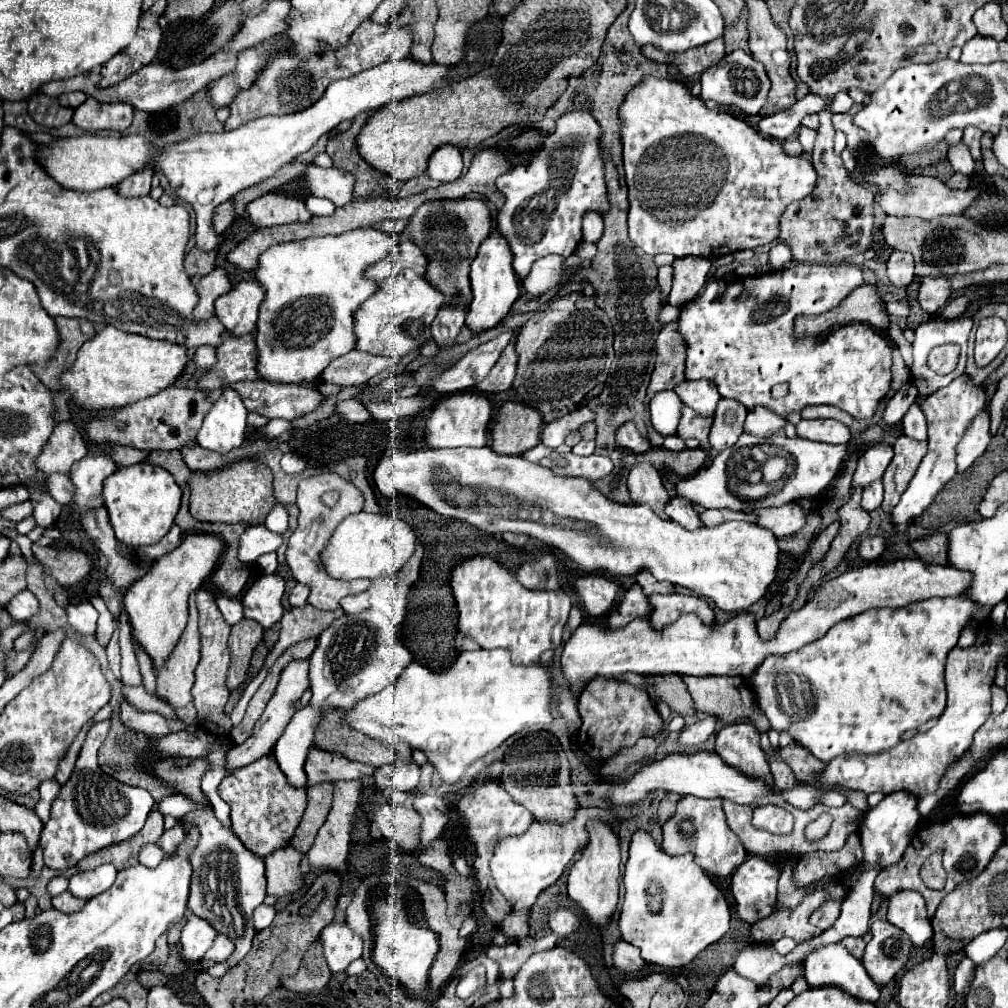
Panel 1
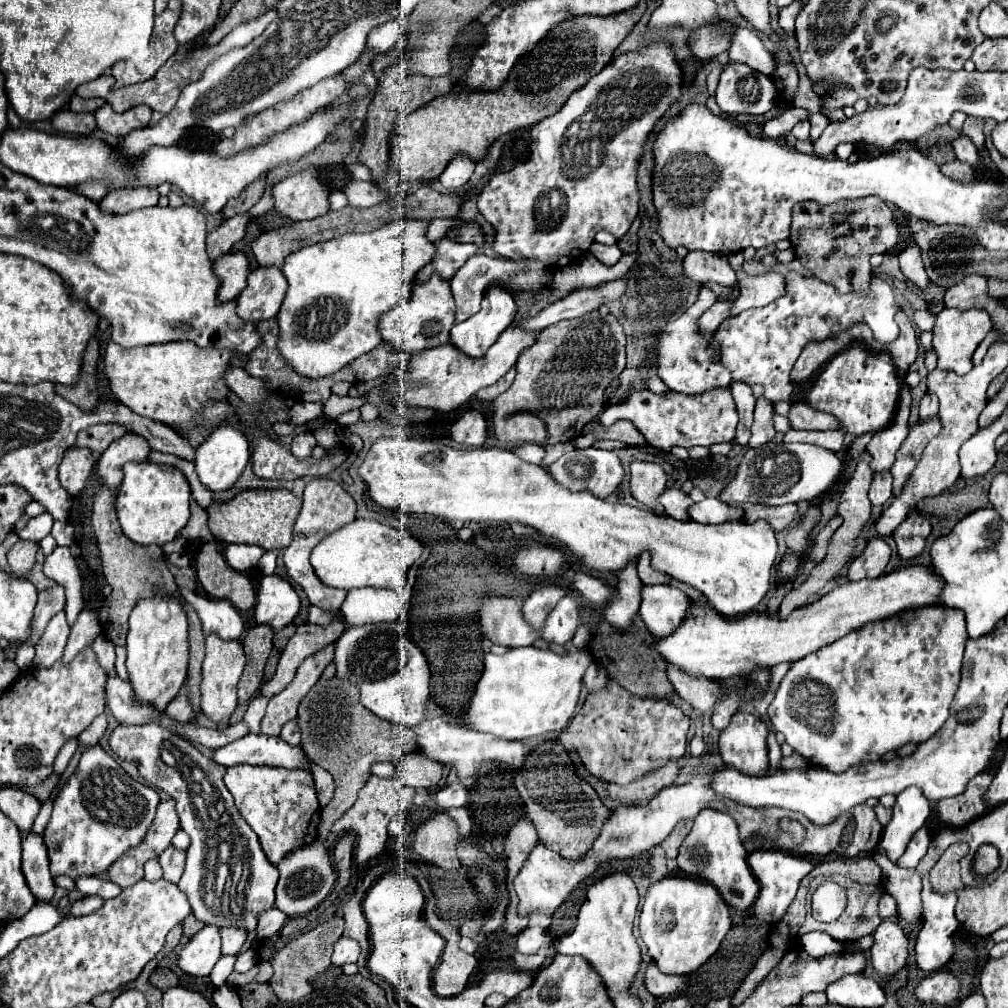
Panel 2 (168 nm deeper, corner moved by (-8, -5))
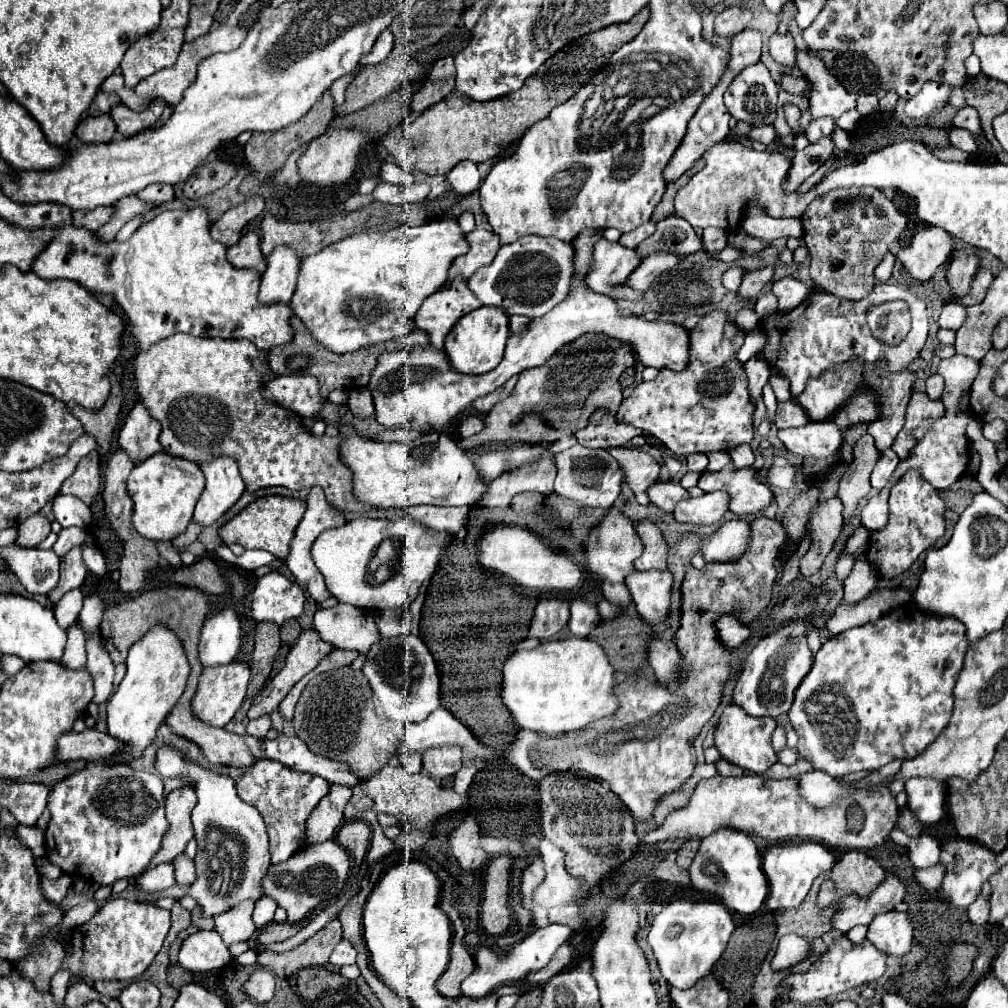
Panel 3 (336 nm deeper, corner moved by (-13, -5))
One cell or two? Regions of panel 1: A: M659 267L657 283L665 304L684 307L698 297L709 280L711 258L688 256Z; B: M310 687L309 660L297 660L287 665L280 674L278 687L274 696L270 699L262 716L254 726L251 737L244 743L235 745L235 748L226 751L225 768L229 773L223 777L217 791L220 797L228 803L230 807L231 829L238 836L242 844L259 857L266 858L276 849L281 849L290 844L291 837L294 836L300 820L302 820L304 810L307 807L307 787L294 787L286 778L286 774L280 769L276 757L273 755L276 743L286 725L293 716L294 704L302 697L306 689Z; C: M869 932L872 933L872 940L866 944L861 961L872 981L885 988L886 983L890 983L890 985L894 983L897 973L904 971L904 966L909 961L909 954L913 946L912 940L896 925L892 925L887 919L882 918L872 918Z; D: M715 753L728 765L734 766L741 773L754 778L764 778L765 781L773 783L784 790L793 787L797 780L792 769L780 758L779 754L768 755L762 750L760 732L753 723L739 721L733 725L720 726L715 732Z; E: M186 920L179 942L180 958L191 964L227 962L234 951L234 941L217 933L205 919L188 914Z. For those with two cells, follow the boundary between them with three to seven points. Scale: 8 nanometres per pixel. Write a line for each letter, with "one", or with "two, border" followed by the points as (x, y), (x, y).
A: two, border (672, 264), (672, 284), (667, 297), (664, 299)
B: two, border (272, 754), (265, 754), (244, 766), (228, 771)
C: one
D: two, border (765, 754), (769, 768), (772, 782)
E: two, border (217, 933), (213, 938), (211, 947), (202, 958), (203, 960)

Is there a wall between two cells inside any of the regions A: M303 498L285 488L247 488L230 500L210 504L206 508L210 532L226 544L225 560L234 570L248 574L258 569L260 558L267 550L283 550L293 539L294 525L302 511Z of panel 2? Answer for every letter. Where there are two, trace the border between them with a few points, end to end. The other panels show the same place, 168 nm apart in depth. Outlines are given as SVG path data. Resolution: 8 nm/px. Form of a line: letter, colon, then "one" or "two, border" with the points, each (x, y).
A: two, border (226, 545), (228, 543), (256, 543), (261, 545), (266, 551)

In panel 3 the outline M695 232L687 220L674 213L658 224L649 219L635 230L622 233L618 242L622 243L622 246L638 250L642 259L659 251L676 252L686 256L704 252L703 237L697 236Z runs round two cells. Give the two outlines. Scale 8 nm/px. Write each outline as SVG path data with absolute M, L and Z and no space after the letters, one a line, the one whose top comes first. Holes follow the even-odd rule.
M674 213L658 222L657 231L643 240L636 250L642 259L659 251L676 252L684 256L704 252L703 237L695 232L687 220Z
M649 219L648 222L645 222L642 226L638 226L635 230L622 233L621 239L619 239L618 242L622 243L622 246L636 249L643 240L646 240L647 237L650 237L655 231L657 231L657 224Z

